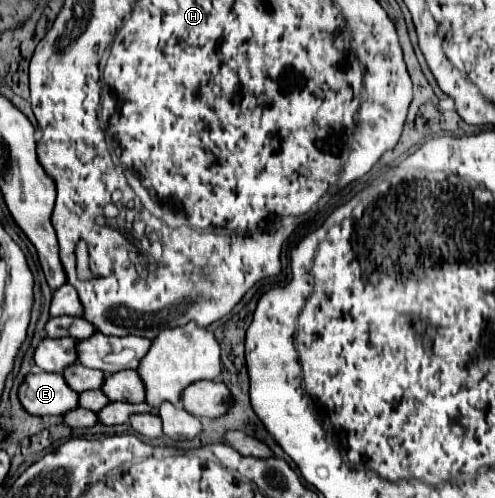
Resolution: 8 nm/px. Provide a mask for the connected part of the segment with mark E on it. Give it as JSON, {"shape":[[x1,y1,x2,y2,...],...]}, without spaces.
{"shape":[[29,372,19,386,21,406,35,416,61,416,77,408,77,392,73,392,61,374]]}

